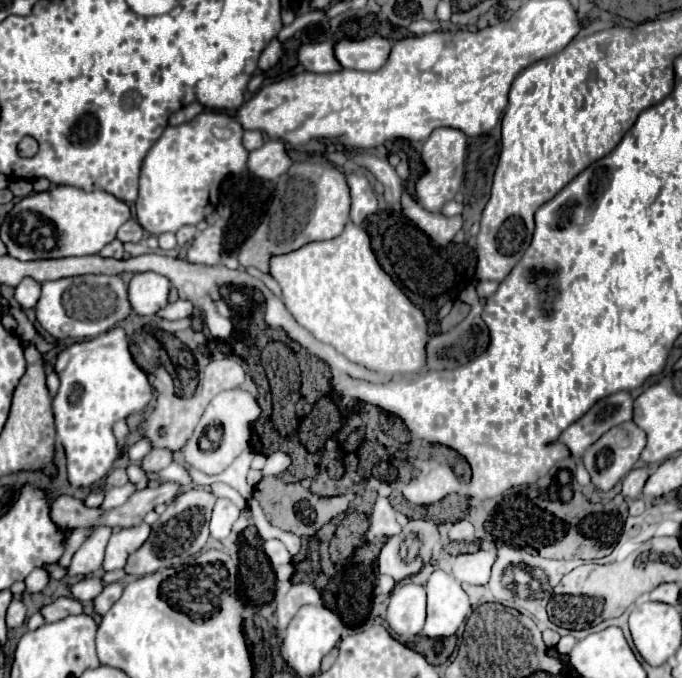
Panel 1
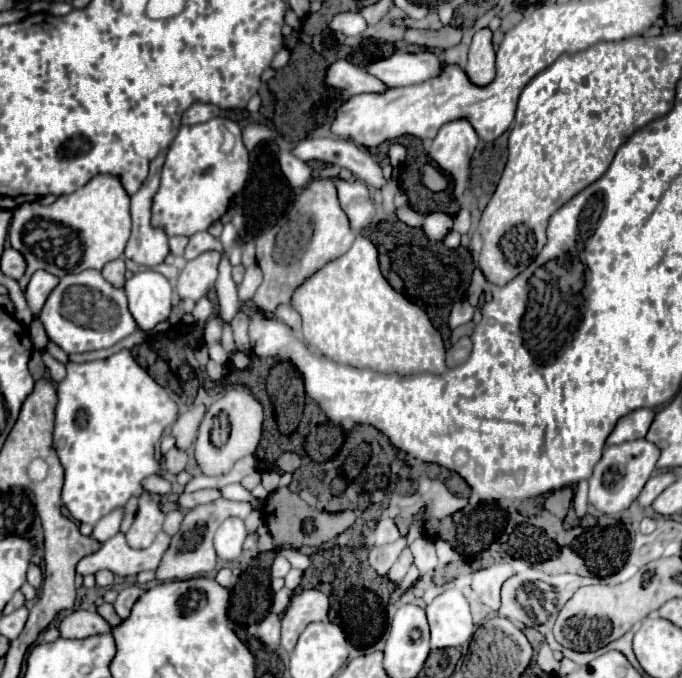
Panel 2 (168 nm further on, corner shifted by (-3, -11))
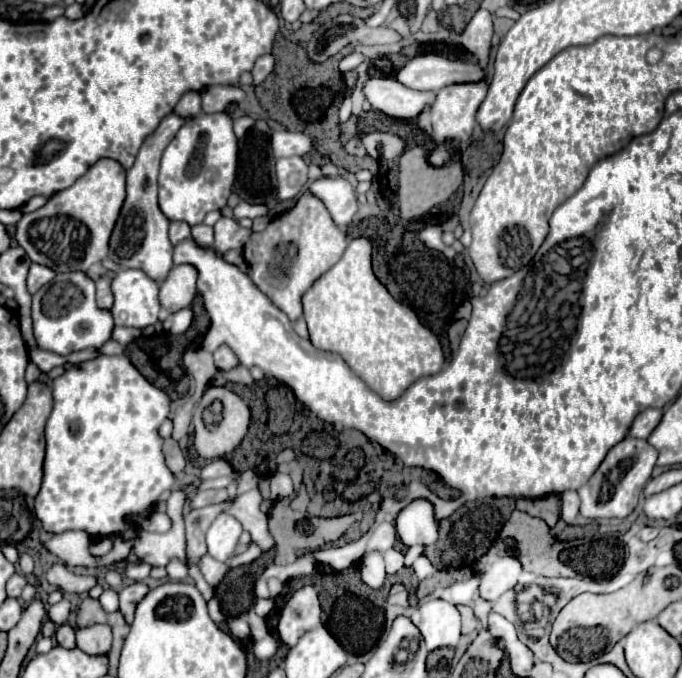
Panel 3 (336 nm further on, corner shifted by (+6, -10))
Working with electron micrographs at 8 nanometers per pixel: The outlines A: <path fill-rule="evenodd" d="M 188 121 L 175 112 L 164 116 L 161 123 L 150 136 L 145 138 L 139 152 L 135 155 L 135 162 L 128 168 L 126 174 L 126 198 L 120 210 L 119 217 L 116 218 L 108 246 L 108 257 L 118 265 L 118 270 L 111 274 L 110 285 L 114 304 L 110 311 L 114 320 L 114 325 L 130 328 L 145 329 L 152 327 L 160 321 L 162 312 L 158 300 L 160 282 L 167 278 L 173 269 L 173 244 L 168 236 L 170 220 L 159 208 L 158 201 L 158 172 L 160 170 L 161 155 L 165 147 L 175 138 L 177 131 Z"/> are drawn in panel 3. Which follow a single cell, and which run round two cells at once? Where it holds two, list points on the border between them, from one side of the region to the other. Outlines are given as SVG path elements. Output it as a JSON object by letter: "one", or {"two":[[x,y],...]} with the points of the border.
{"A":{"two":[[119,268],[140,269],[159,283]]}}

